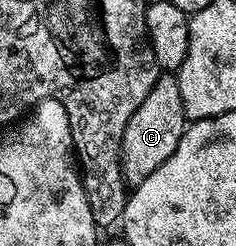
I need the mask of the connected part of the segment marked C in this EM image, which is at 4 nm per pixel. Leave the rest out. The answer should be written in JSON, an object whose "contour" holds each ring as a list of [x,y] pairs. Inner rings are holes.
{"contour":[[[161,72],[160,77],[150,87],[150,95],[138,103],[138,111],[130,115],[130,123],[126,123],[126,131],[120,144],[120,170],[124,176],[125,186],[135,187],[154,175],[170,155],[174,155],[174,147],[182,139],[186,128],[186,118],[182,107],[182,91],[178,91],[178,79],[171,72]]]}

